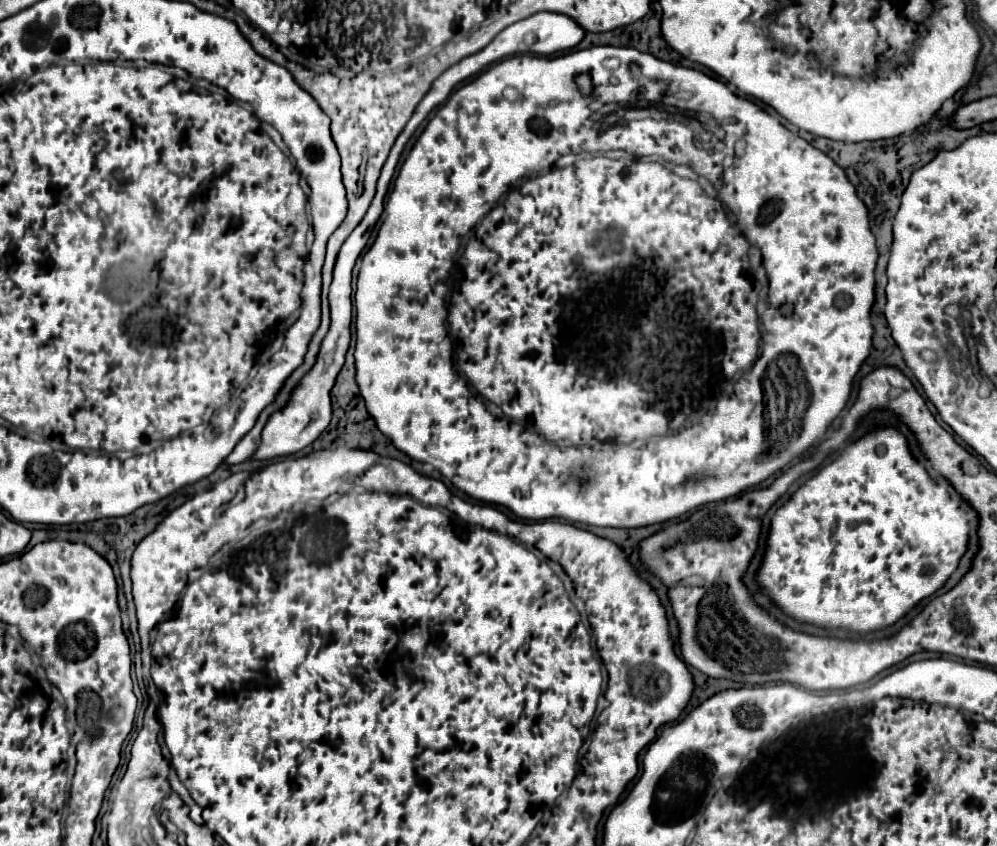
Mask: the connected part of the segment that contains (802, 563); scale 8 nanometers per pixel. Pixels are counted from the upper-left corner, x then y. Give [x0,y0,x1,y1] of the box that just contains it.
[757,428,971,632]

